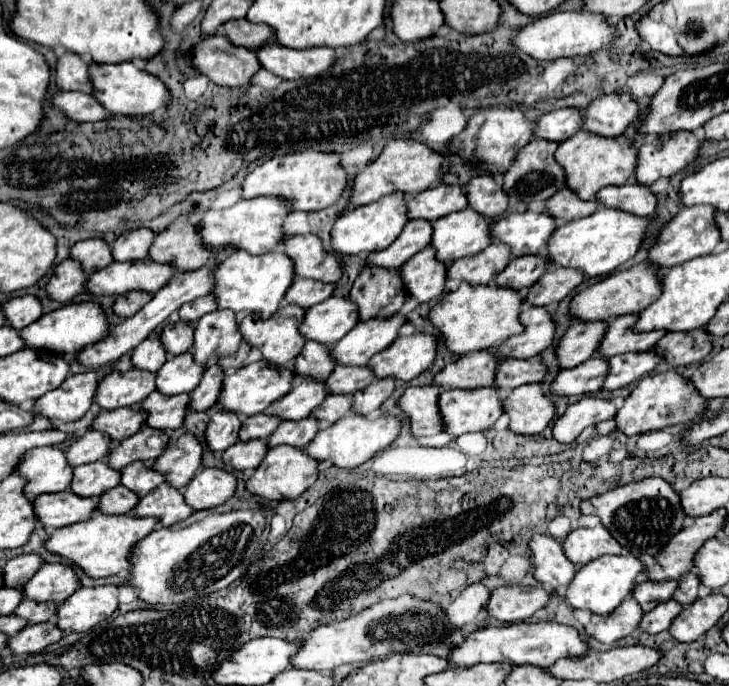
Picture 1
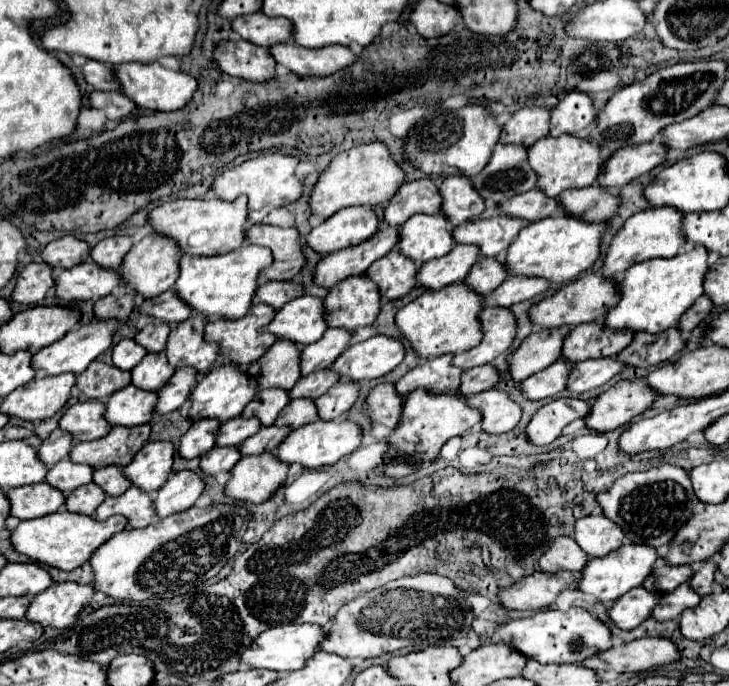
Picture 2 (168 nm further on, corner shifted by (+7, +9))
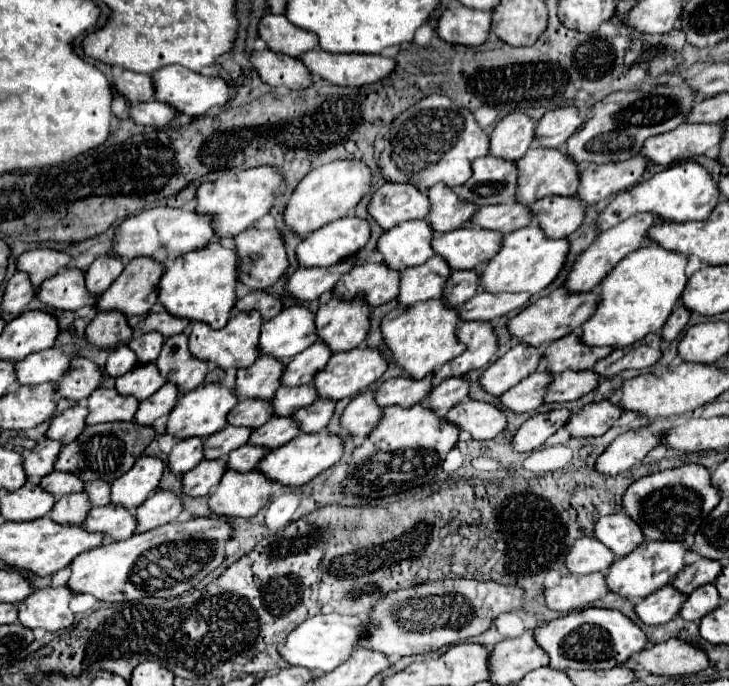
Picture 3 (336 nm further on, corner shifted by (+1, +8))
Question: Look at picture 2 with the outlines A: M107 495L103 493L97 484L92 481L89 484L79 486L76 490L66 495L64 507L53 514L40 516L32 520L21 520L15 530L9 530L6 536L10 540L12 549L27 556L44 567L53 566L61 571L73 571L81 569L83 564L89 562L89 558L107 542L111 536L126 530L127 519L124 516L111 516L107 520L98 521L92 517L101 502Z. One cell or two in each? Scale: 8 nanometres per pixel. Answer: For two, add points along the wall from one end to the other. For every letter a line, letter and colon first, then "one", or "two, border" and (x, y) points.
A: two, border (63, 508), (71, 512), (91, 516)

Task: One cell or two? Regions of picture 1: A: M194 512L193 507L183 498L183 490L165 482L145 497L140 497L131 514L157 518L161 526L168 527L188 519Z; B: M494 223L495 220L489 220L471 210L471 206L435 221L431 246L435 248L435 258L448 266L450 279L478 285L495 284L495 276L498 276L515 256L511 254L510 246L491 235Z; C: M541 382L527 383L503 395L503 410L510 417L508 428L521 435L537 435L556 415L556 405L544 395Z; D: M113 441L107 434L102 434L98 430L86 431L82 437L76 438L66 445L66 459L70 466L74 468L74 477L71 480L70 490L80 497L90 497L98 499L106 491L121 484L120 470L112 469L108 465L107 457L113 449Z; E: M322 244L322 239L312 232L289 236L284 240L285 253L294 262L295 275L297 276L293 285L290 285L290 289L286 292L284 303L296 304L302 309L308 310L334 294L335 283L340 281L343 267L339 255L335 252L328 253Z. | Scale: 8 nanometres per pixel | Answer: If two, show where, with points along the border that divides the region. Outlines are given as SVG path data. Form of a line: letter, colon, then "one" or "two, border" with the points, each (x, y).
A: one
B: two, border (495, 240), (480, 252), (457, 258), (449, 266)
C: one
D: two, border (106, 460), (96, 460), (72, 467)
E: two, border (297, 276), (316, 280), (334, 284)

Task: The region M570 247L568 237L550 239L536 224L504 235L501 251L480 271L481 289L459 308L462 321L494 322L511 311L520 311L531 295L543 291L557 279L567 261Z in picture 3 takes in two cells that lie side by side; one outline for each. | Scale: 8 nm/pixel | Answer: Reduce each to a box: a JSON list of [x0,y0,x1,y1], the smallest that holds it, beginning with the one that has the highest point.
[[480,224,570,294],[459,290,531,321]]

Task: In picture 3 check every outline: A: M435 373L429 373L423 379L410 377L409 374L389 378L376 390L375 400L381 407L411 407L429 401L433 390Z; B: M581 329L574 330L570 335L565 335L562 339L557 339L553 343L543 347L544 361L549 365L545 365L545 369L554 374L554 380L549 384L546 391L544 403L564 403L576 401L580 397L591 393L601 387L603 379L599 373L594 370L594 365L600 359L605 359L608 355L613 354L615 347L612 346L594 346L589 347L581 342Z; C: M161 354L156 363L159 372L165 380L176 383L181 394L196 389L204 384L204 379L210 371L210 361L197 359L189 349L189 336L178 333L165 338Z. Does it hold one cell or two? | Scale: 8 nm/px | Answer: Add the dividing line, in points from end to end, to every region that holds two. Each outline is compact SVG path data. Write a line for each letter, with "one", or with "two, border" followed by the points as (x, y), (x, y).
A: one
B: two, border (593, 369), (568, 369), (554, 374)
C: one

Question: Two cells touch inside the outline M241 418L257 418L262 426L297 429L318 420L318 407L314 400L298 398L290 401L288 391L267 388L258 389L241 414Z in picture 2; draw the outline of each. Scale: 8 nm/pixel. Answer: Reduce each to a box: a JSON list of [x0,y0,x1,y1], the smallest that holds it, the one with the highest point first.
[[241,388,290,426],[272,398,318,429]]

